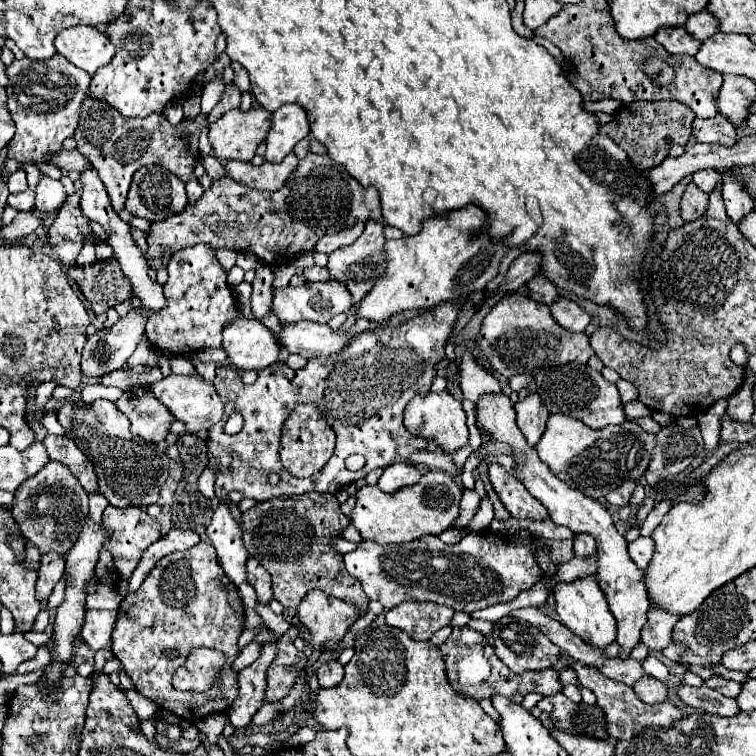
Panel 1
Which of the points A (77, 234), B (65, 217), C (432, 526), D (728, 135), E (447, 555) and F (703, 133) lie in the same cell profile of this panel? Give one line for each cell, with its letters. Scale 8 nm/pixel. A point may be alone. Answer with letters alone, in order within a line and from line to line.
A B
C
D F
E

